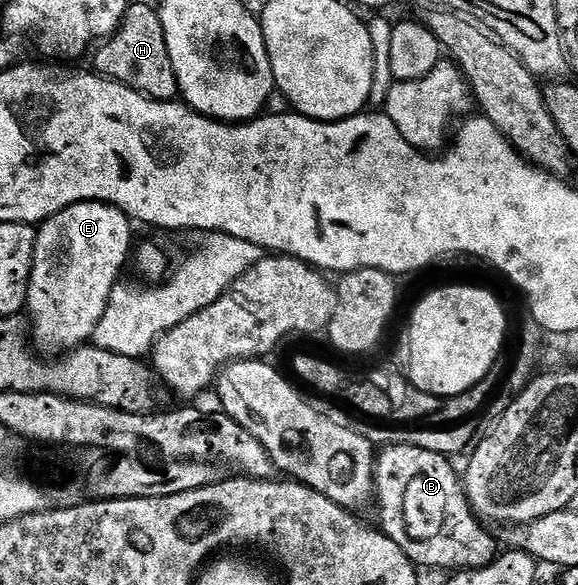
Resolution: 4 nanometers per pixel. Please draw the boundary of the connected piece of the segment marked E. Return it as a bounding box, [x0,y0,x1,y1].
[26,203,134,357]

